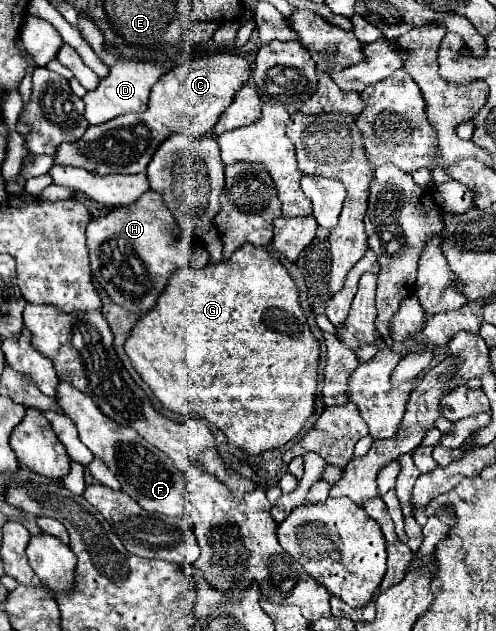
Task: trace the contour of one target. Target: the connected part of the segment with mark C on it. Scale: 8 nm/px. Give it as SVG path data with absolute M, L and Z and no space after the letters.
M221 51L207 57L194 57L167 71L151 89L149 103L143 113L125 113L115 117L113 121L101 125L89 125L85 135L73 143L57 145L53 159L55 165L65 167L81 167L89 173L97 173L101 177L121 173L141 173L151 161L159 143L175 133L187 131L193 137L211 135L213 125L219 115L233 101L233 93L241 89L241 85L249 79L251 65L245 57L233 51Z

